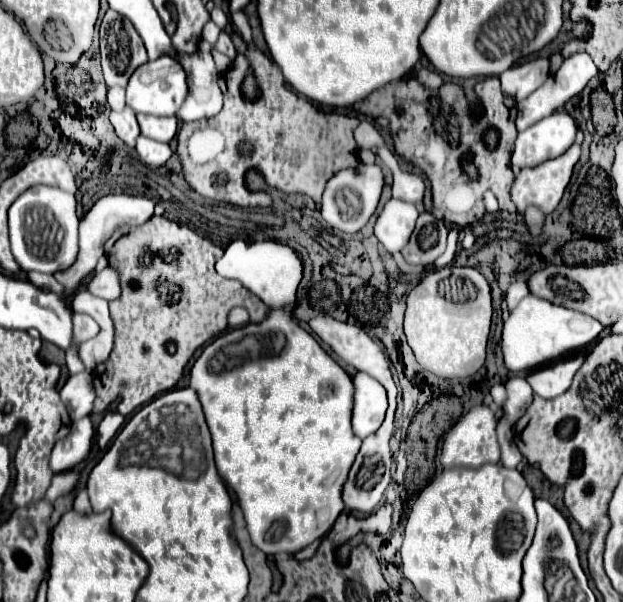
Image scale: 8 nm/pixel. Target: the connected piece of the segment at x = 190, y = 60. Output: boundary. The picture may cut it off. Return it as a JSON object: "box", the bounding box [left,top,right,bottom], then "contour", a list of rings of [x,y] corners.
{"box":[177,52,223,122],"contour":[[[195,52],[191,56],[181,54],[179,60],[187,68],[191,94],[187,96],[187,102],[183,104],[177,116],[183,122],[193,122],[193,120],[215,116],[221,110],[223,94],[217,86],[219,72],[215,68],[211,52]]]}

